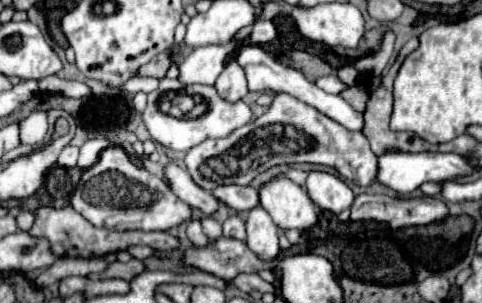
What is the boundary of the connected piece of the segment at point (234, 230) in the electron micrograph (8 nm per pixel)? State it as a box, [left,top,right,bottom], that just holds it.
[223,215,245,239]

